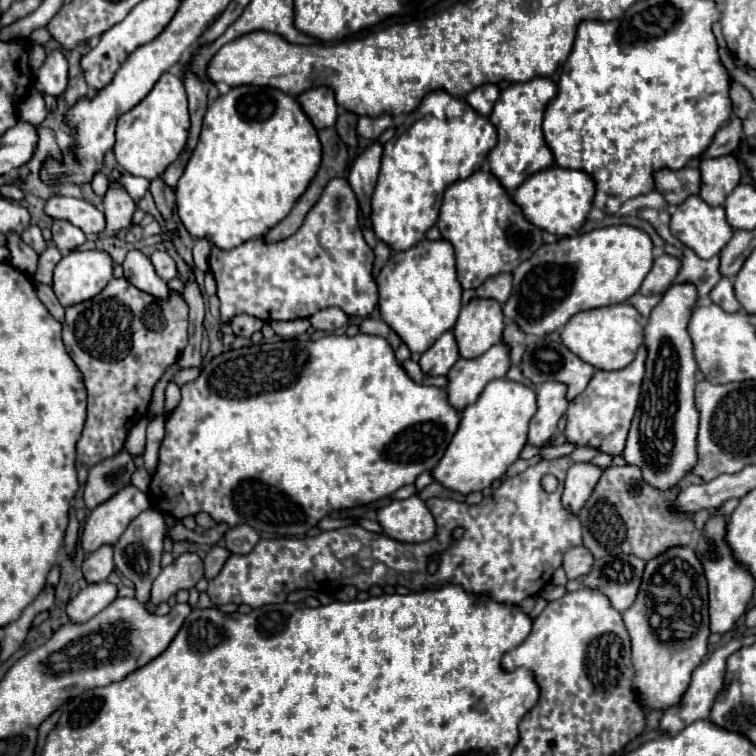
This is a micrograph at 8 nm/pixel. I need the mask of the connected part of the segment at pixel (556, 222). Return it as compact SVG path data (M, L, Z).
M552 165L548 169L542 169L534 175L530 175L518 189L510 191L512 201L526 213L526 219L548 233L554 235L576 235L578 229L584 225L586 215L592 207L594 197L594 181L584 171L574 169L562 169L558 165Z

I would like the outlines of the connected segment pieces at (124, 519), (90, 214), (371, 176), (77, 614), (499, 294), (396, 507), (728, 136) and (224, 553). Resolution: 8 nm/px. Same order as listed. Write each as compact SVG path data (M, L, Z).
M134 485L118 491L110 501L98 505L86 519L80 545L84 555L94 553L102 545L114 545L128 523L150 507L148 495Z
M62 195L50 197L46 201L44 213L50 215L52 219L70 221L72 225L80 227L86 235L98 235L106 227L104 213L86 199L78 199L78 197L62 197Z
M374 141L368 145L354 161L354 169L350 167L348 183L354 189L364 213L370 213L370 195L374 191L376 179L378 179L378 169L382 165L382 143Z
M108 581L88 585L66 605L66 615L70 623L86 623L90 617L106 609L116 599L116 593L118 587Z
M502 273L502 275L490 277L484 285L480 285L476 289L476 297L480 297L480 299L494 299L500 305L504 305L506 299L510 297L510 291L512 291L512 277L508 273Z
M420 497L392 501L378 511L378 523L384 535L402 543L422 543L436 535L436 521Z
M732 119L730 123L722 125L722 127L716 131L712 143L710 143L708 149L700 155L700 161L702 161L702 159L714 159L714 157L730 155L730 153L734 153L734 151L738 149L740 141L742 141L742 123L740 123L740 119Z
M214 545L214 547L208 551L206 559L204 559L204 571L206 571L204 575L206 575L208 579L216 577L216 575L220 573L220 569L222 569L222 565L226 563L228 557L230 557L230 551L228 551L226 547Z

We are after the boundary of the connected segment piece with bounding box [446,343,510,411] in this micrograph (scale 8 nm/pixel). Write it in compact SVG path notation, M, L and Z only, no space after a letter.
M504 343L490 347L484 355L476 359L458 359L450 373L446 375L448 403L456 411L466 409L478 399L478 395L492 379L504 377L508 367L510 367L508 349L504 347Z

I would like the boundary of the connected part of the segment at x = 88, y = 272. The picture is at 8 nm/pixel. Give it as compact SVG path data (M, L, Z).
M72 251L54 269L54 293L62 307L96 297L112 279L112 259L104 251Z

